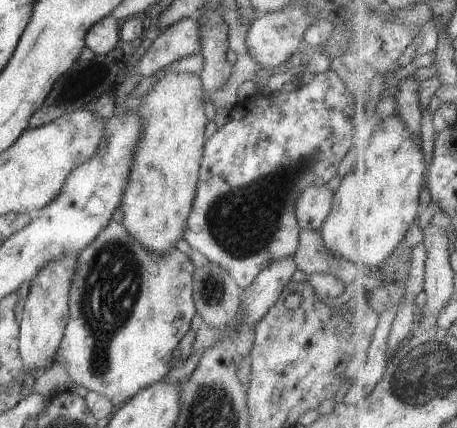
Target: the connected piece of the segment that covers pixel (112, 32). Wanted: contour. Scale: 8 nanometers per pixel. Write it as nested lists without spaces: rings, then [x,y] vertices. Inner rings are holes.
[[[112,15],[96,20],[84,34],[84,43],[94,55],[104,55],[115,47],[119,40],[119,24]]]

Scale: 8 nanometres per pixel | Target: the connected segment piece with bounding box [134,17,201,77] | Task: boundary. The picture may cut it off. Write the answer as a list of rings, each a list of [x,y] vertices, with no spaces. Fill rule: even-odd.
[[[182,18],[159,32],[157,38],[137,62],[134,72],[148,77],[159,69],[185,56],[198,54],[201,50],[200,30],[196,19]]]

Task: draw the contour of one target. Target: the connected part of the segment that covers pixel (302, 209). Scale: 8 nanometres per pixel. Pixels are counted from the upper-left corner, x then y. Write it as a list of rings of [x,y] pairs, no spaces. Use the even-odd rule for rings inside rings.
[[[311,185],[294,202],[294,215],[301,229],[319,231],[331,210],[333,185]]]

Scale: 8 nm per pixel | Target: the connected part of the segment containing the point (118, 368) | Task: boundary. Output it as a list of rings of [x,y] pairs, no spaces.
[[[111,219],[77,254],[78,265],[71,277],[68,294],[68,321],[64,326],[63,334],[56,346],[54,360],[67,371],[74,383],[84,386],[108,398],[113,404],[123,404],[133,398],[140,390],[154,382],[161,381],[172,373],[171,352],[179,344],[179,340],[190,329],[189,322],[196,314],[192,299],[192,272],[195,266],[188,256],[181,253],[176,247],[171,247],[166,253],[157,254],[141,246],[126,230],[122,223]]]

